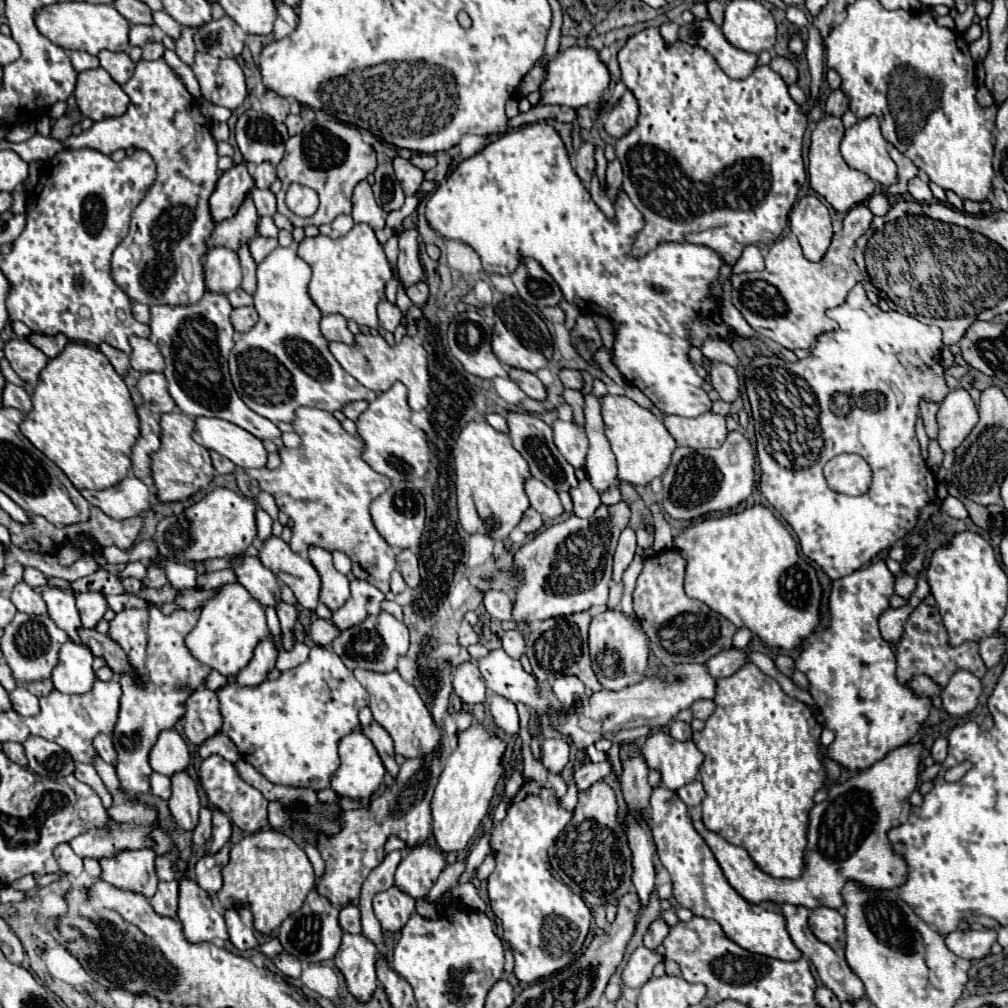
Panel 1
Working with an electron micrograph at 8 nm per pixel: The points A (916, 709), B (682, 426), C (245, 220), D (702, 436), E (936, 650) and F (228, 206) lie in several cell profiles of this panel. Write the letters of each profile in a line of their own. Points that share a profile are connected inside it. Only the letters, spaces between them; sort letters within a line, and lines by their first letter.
A
B D
C
E
F

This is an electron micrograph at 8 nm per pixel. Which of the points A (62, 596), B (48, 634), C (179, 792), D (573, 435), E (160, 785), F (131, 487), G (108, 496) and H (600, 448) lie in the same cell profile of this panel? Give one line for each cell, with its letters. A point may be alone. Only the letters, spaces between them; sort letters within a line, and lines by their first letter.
A
B
C
D
E
F G
H

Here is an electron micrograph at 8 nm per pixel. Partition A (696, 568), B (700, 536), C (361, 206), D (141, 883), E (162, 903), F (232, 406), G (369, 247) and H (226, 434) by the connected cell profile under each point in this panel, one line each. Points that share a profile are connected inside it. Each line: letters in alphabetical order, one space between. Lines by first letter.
A B
C
D
E
F
G
H

